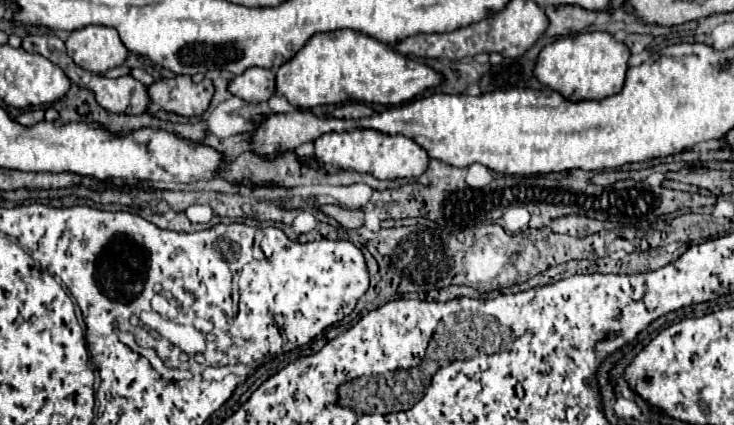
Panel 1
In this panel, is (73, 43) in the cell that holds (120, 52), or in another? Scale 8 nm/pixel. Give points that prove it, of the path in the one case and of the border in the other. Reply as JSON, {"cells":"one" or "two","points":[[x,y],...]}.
{"cells":"one","points":[[82,49]]}

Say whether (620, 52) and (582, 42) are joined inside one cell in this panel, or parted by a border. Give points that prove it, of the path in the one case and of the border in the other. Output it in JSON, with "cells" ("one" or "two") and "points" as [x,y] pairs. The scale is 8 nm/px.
{"cells":"one","points":[[601,45]]}

